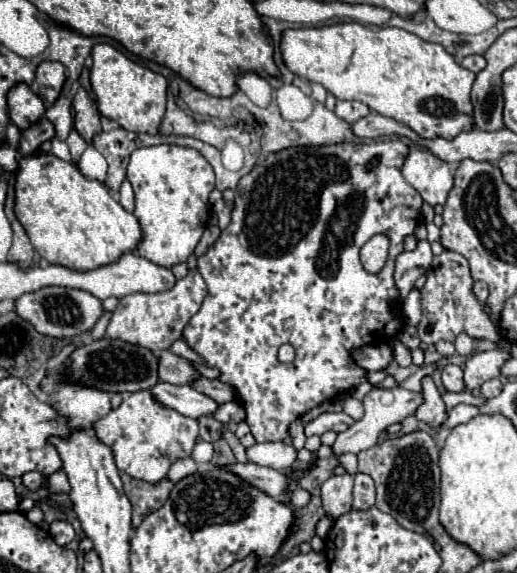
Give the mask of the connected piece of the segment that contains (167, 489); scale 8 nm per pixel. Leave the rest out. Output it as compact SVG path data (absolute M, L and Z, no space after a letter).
M121 473L121 481L123 481L123 491L133 505L133 523L131 523L133 529L137 529L137 525L141 525L141 521L149 513L153 513L161 505L165 505L167 497L173 489L173 483L167 479L159 481L157 485L149 485L147 481L139 481L139 479L129 477L127 473Z

